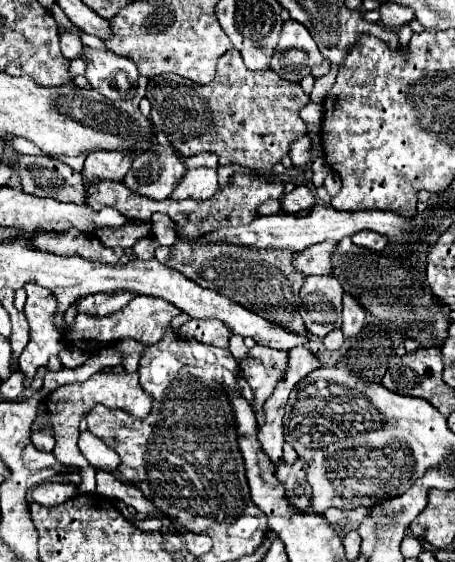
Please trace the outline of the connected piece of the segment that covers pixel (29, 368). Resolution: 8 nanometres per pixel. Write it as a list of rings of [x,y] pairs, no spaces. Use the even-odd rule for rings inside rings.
[[[34,283],[26,285],[24,289],[28,293],[24,315],[30,323],[30,343],[22,351],[18,363],[20,373],[24,373],[24,383],[30,387],[36,369],[44,367],[50,355],[58,355],[66,343],[62,333],[52,323],[56,313],[56,297],[48,289]]]

